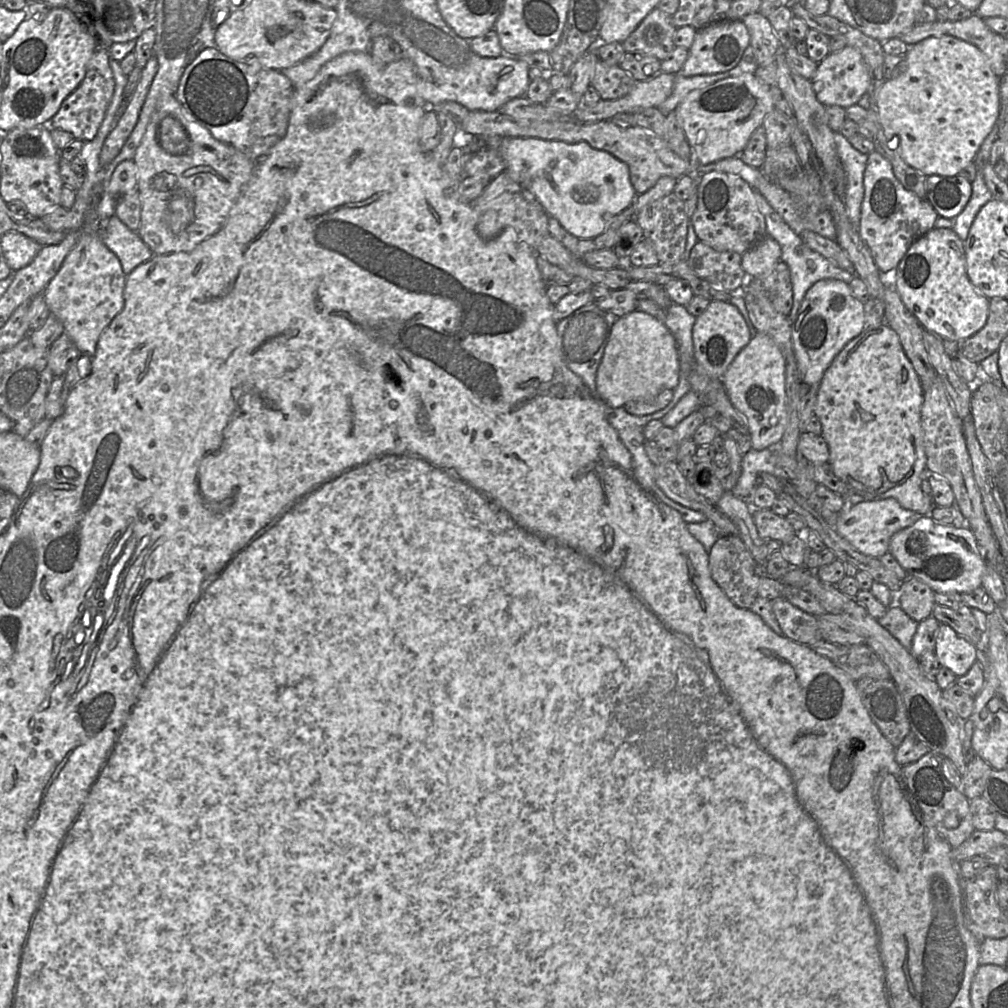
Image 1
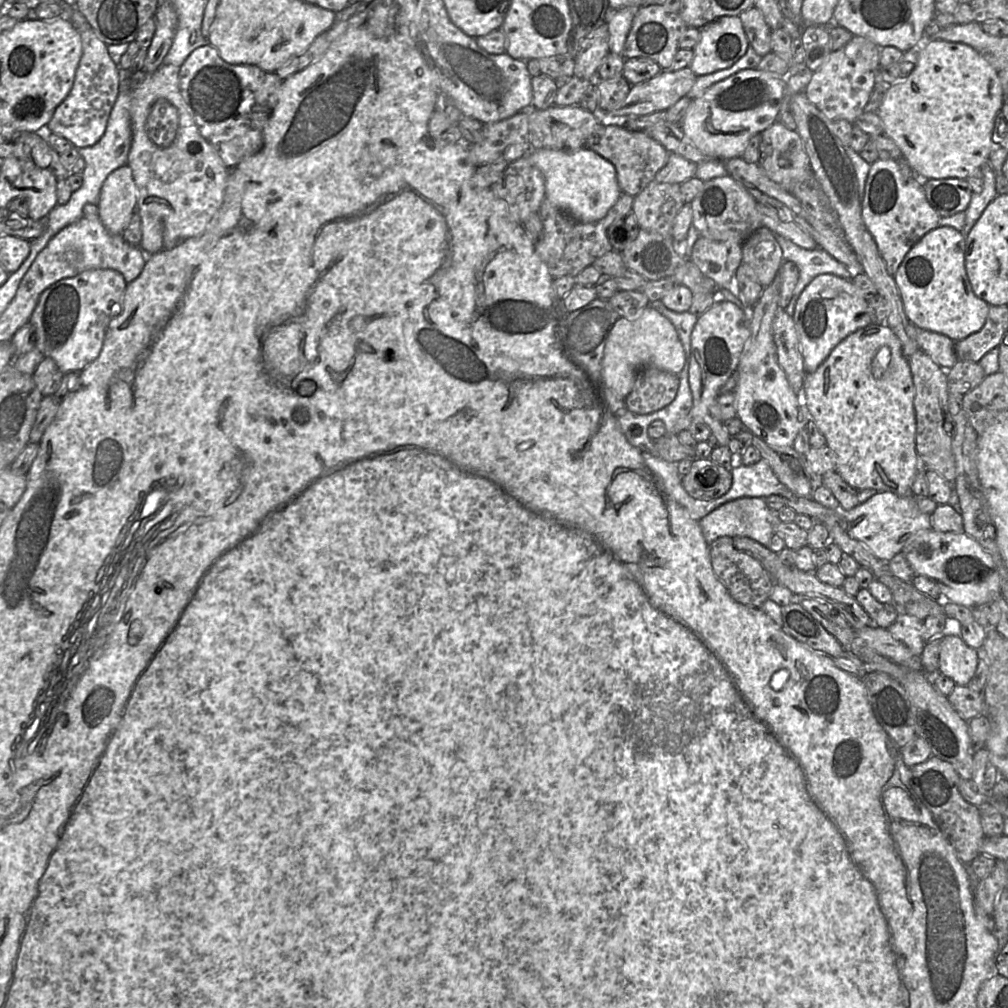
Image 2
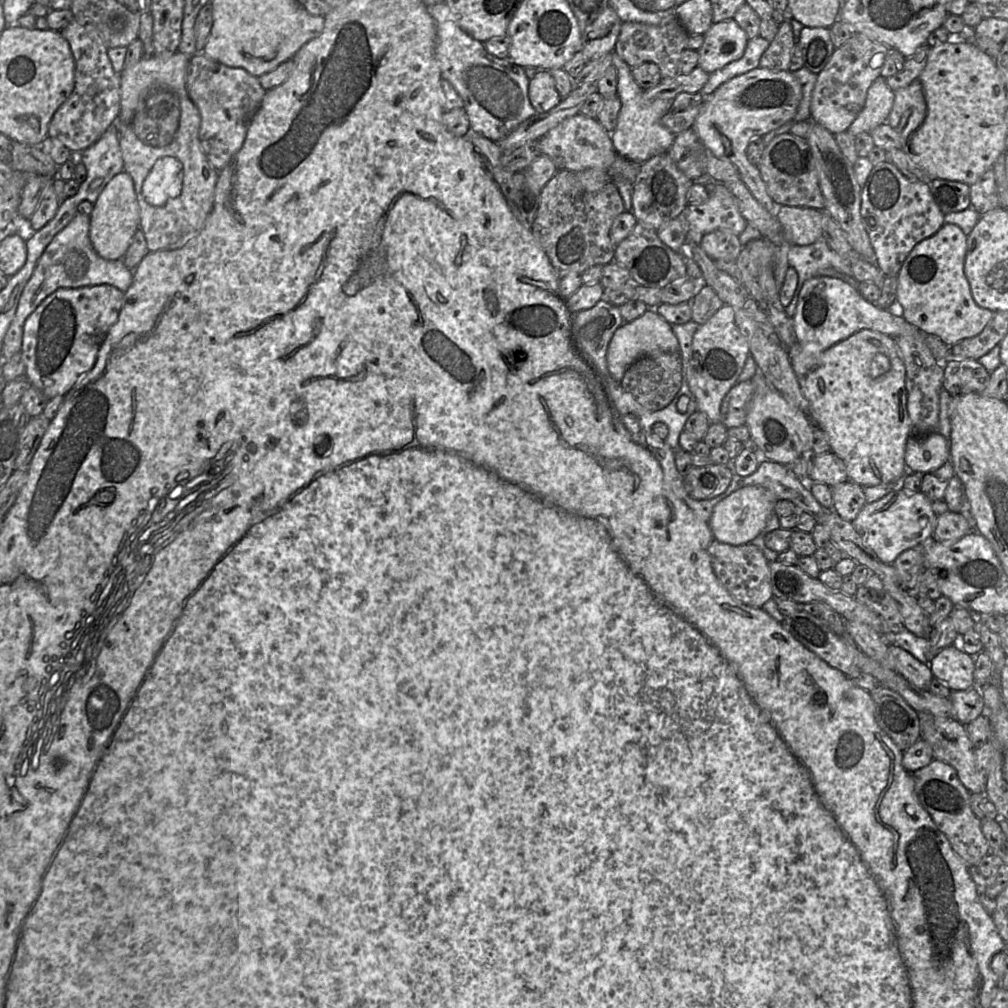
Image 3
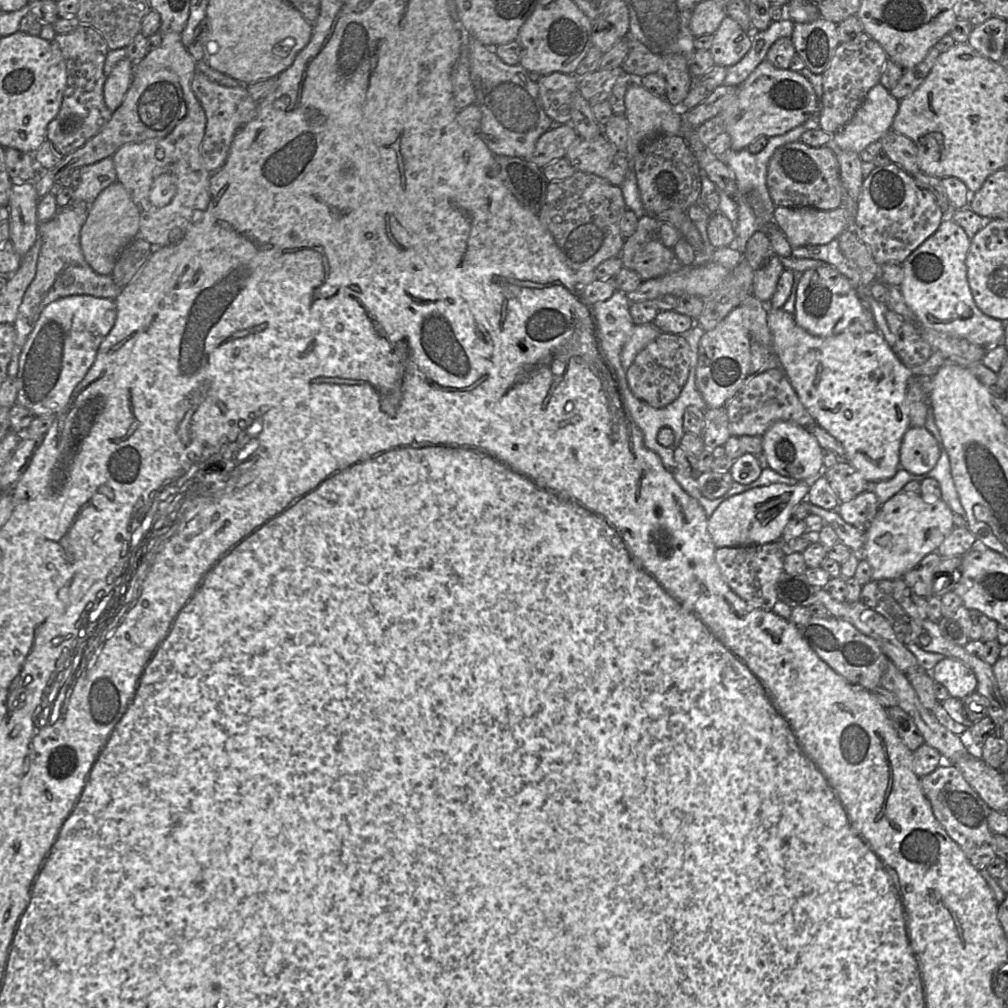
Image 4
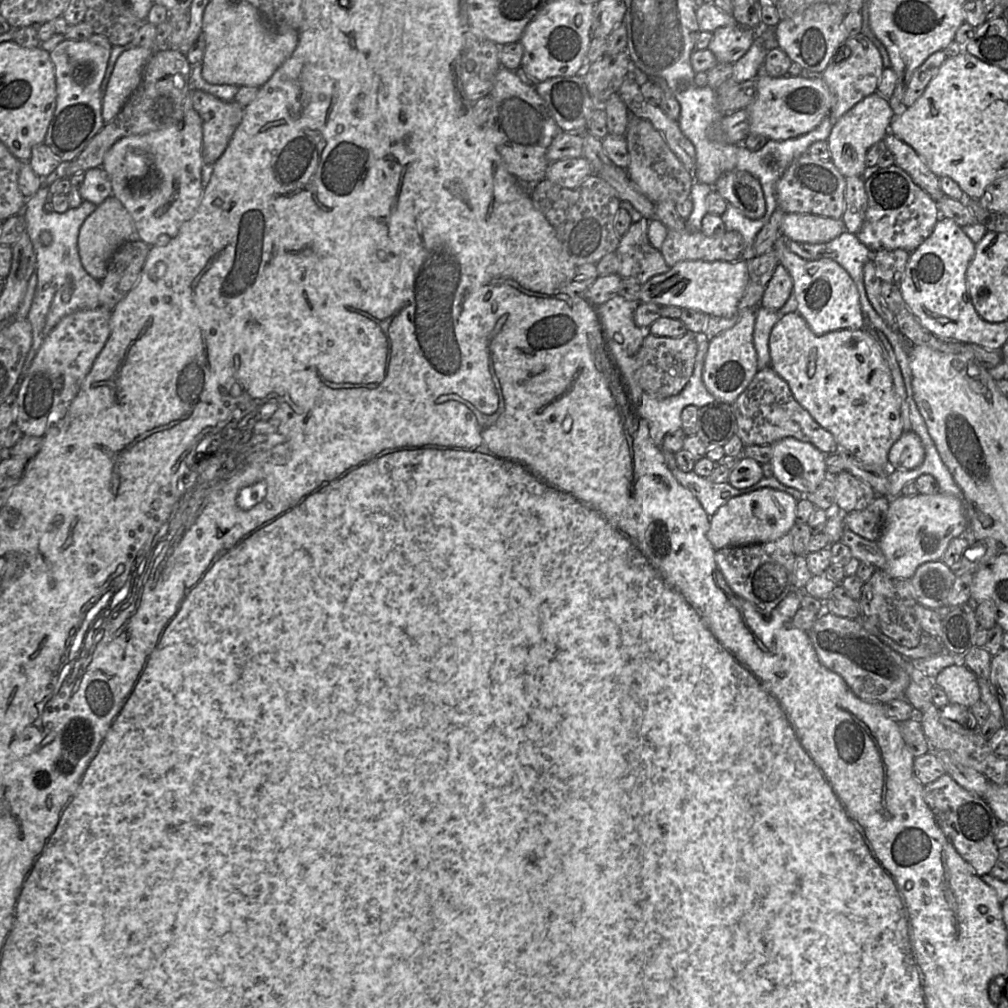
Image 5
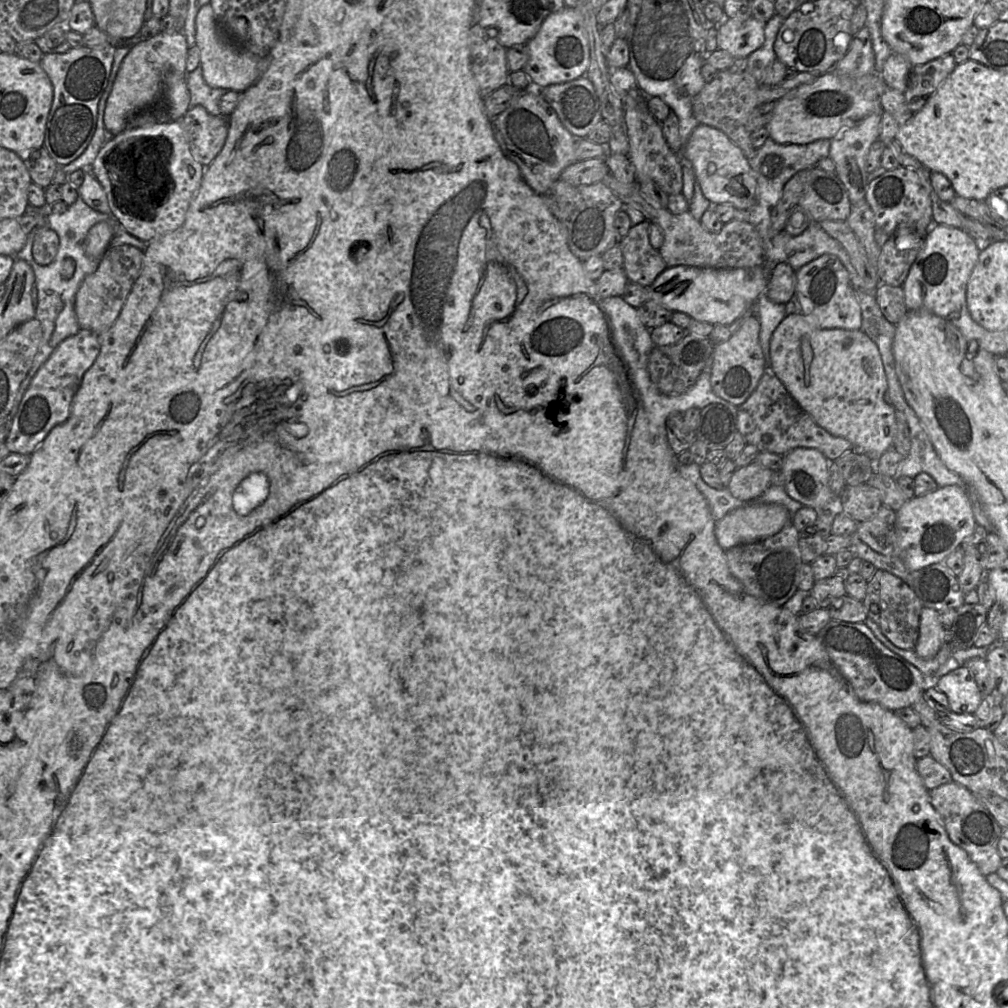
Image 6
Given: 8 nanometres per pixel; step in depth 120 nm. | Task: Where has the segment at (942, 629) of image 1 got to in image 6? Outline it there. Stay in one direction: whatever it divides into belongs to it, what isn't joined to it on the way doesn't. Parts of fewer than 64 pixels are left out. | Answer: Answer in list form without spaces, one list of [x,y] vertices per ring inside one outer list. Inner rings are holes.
[[[965,666],[940,677],[936,688],[947,696],[951,711],[957,714],[974,714],[983,700],[974,677]]]

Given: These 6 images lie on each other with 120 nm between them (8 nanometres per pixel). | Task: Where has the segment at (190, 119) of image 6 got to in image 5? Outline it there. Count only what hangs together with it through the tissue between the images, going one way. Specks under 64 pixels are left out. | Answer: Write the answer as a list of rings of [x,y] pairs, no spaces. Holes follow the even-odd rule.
[[[192,90],[191,97],[192,105],[202,120],[202,161],[206,171],[209,171],[226,150],[242,120],[244,107],[234,100],[225,102],[201,90]]]

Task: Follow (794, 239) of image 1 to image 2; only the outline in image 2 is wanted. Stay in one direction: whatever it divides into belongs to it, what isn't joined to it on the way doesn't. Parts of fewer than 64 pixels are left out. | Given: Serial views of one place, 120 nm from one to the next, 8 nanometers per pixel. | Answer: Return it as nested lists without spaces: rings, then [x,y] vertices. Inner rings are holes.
[[[776,235],[776,239],[780,244],[784,261],[793,262],[799,271],[792,299],[784,309],[790,316],[794,315],[796,303],[802,291],[816,276],[833,274],[844,279],[853,279],[854,276],[848,268],[822,248],[804,249],[780,235]]]

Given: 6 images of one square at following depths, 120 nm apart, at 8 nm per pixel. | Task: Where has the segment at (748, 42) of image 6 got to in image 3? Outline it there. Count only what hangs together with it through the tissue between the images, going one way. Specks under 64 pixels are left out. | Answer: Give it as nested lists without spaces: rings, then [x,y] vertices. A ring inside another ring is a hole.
[[[734,18],[713,23],[703,37],[703,44],[697,50],[698,67],[708,74],[739,60],[749,41]]]

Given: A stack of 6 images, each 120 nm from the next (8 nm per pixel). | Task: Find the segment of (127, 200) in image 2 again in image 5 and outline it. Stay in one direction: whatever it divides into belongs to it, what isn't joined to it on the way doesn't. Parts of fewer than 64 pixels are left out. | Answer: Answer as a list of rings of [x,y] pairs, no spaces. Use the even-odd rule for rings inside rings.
[[[113,195],[108,197],[90,214],[80,228],[78,254],[85,271],[101,281],[107,272],[107,265],[114,252],[125,242],[136,239],[133,219],[123,204]]]

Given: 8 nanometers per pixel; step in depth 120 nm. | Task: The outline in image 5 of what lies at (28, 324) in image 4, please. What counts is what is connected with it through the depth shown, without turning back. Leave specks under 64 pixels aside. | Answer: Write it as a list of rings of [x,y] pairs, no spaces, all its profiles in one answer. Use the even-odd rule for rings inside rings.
[[[42,185],[26,200],[22,214],[25,218],[25,231],[29,235],[36,255],[37,286],[27,319],[32,327],[32,346],[24,362],[22,371],[27,373],[39,348],[47,335],[60,320],[78,310],[99,307],[100,281],[90,276],[82,266],[78,254],[80,228],[97,205],[83,200],[77,208],[69,208],[64,213],[46,212],[44,205],[51,198],[49,187]],[[42,231],[49,231],[52,242],[44,246],[40,242]]]

